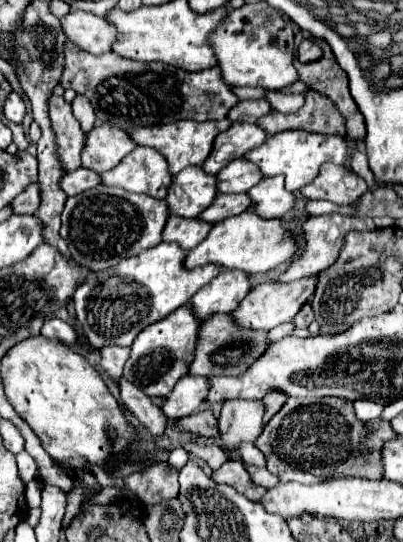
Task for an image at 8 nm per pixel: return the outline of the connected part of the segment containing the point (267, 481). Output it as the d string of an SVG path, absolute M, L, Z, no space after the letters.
M242 461L242 463L246 465L246 471L252 475L254 483L258 483L258 485L262 485L262 487L276 487L276 485L280 483L278 477L272 475L266 467L256 467L256 465L250 465L250 463L246 463L246 461Z

